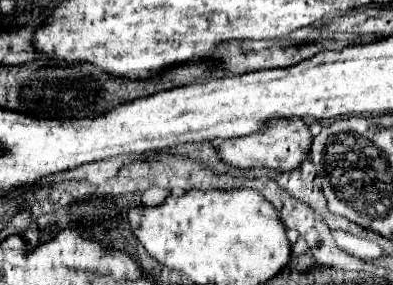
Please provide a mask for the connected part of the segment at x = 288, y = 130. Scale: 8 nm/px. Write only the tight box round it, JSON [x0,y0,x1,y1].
[215,119,311,171]

